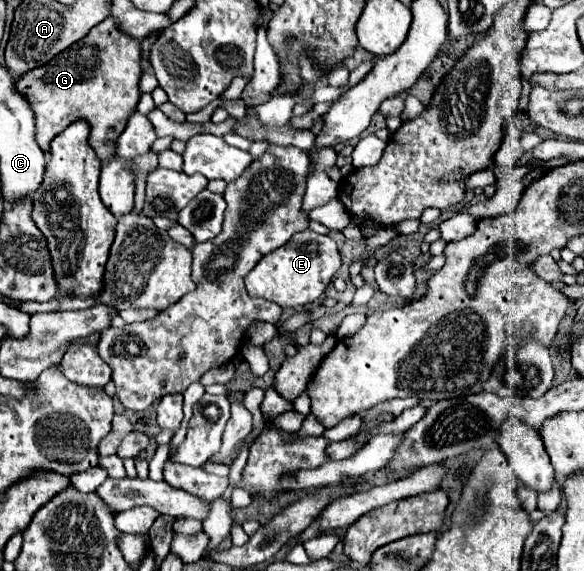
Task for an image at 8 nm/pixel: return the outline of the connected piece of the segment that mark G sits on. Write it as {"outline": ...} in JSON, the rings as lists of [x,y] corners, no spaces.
{"outline":[[[107,17],[105,21],[95,25],[89,31],[87,37],[73,43],[69,49],[65,49],[53,61],[49,61],[49,65],[41,65],[41,67],[31,69],[29,73],[21,75],[17,79],[17,89],[21,89],[21,93],[25,93],[25,97],[29,97],[29,105],[33,105],[35,127],[37,127],[35,141],[43,149],[43,153],[49,151],[51,141],[61,131],[65,131],[67,125],[81,119],[81,121],[87,121],[89,127],[91,127],[89,145],[97,153],[97,157],[101,161],[113,159],[115,149],[117,149],[117,137],[123,133],[123,129],[127,125],[127,119],[129,119],[129,115],[133,113],[133,109],[137,107],[137,101],[139,101],[139,77],[141,77],[139,61],[141,61],[139,41],[121,33],[115,25],[115,19]]]}

